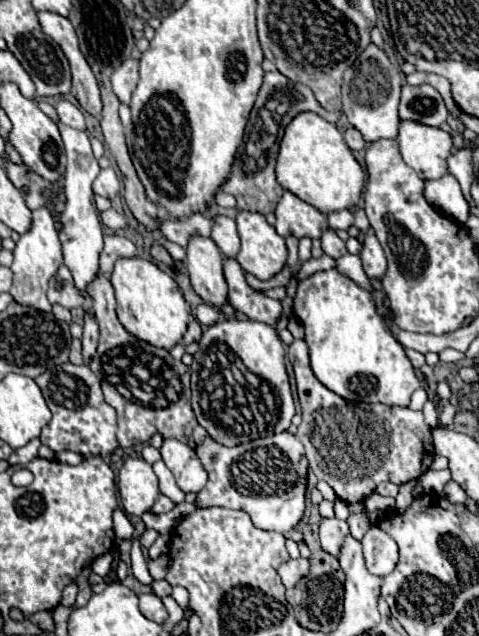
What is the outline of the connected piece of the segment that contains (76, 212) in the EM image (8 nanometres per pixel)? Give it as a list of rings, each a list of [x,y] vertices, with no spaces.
[[[57,123],[57,127],[59,127],[61,139],[63,139],[63,143],[65,143],[65,151],[67,151],[67,173],[65,173],[65,187],[63,187],[67,201],[65,201],[65,211],[63,211],[63,215],[61,215],[63,231],[61,231],[59,239],[61,239],[61,245],[63,245],[65,265],[67,265],[69,271],[73,273],[75,285],[77,285],[77,287],[83,291],[83,295],[87,297],[87,293],[85,293],[85,285],[87,285],[89,281],[93,281],[93,277],[97,275],[97,271],[99,271],[99,253],[101,253],[101,249],[103,249],[101,219],[99,219],[99,211],[97,211],[97,207],[95,207],[95,203],[93,203],[93,189],[91,189],[91,185],[93,185],[93,181],[95,181],[95,177],[99,175],[101,169],[99,169],[97,159],[93,157],[91,143],[89,143],[89,137],[87,137],[85,131],[77,131],[77,129],[67,127],[67,125],[63,125],[63,123]]]

